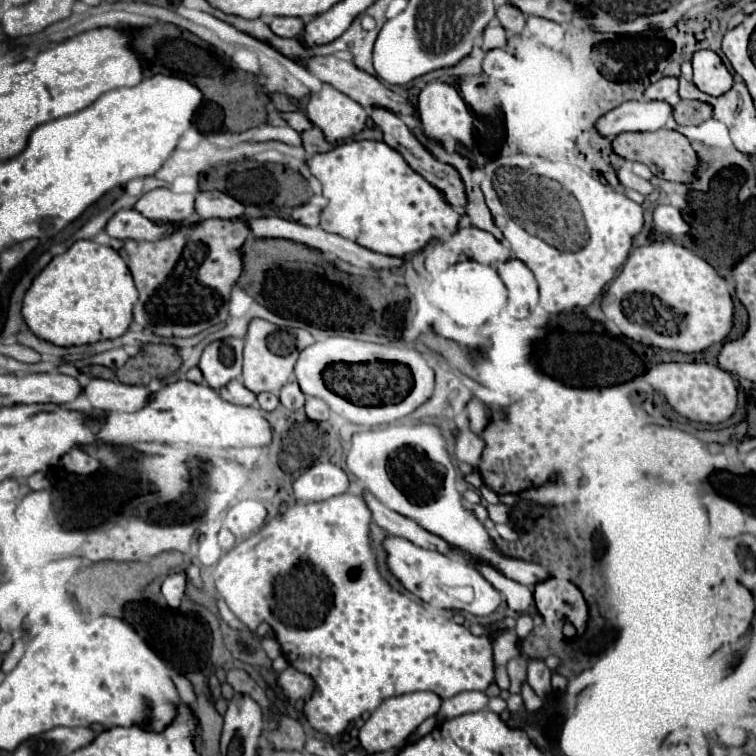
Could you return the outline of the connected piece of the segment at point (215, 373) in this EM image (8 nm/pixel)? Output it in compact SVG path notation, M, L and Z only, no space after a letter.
M222 338L204 348L198 366L214 390L242 374L242 348L244 340L240 338Z

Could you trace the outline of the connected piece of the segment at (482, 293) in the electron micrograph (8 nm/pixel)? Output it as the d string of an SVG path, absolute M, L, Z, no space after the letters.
M476 260L458 262L450 266L446 272L442 272L432 282L430 296L442 312L446 312L456 322L466 322L466 324L484 324L490 316L502 310L508 302L508 290L502 284L498 272L492 266L484 266Z

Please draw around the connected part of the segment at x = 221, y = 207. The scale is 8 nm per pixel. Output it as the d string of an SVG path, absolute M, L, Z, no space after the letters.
M212 190L212 192L198 192L196 194L196 214L202 220L206 220L206 218L232 220L232 218L242 218L246 214L246 208L244 208L244 204L240 204L232 196Z

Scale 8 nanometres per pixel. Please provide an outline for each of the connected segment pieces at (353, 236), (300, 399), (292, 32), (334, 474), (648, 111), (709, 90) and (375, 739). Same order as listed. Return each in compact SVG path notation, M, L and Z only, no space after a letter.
M352 140L306 160L328 200L320 216L326 232L348 238L372 252L406 256L420 252L430 240L448 240L460 224L460 214L444 200L444 194L414 172L404 156L386 142Z
M290 382L280 390L280 404L286 410L300 410L304 406L304 400L306 398L304 398L304 394L296 382Z
M274 18L270 30L280 38L298 38L302 34L304 22L300 18Z
M316 464L308 468L296 482L294 482L294 496L296 500L304 502L320 502L332 496L344 494L348 490L348 476L336 464Z
M632 100L604 114L596 128L602 136L618 136L622 132L652 132L664 128L672 114L672 106L658 100Z
M700 50L692 58L694 84L710 96L722 96L732 88L732 76L722 58L712 50Z
M412 692L412 694L402 694L384 700L364 722L364 726L358 732L360 746L372 754L372 752L386 752L392 748L400 748L408 736L430 716L434 716L440 708L440 698L434 692Z

